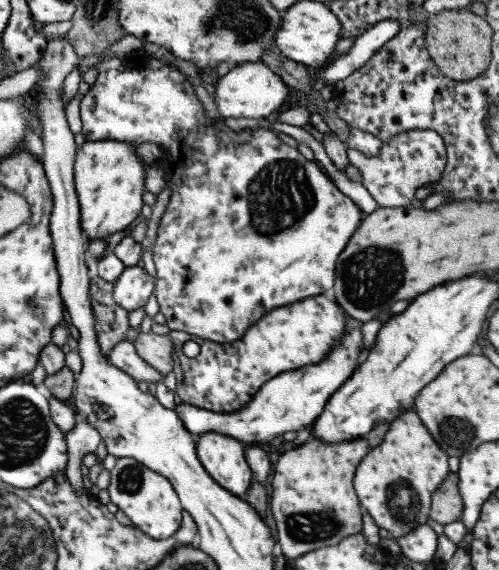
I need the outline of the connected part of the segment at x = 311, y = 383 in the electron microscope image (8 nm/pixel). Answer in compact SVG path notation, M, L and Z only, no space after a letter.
M344 316L344 333L342 339L332 346L321 362L305 365L301 370L289 370L276 374L265 384L262 384L256 393L246 401L241 409L229 413L215 413L177 402L172 411L181 419L182 425L196 437L201 433L213 431L233 437L243 446L256 444L267 448L269 443L275 442L277 435L291 430L299 430L310 425L324 409L327 399L337 390L349 375L359 365L364 355L361 332L356 322L351 322L351 317Z

